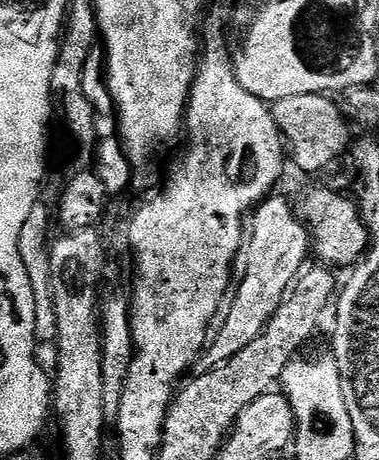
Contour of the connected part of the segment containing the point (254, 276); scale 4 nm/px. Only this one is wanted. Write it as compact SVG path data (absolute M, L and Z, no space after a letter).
M268 198L261 203L250 220L249 250L246 252L247 272L240 283L238 280L237 290L226 308L219 336L217 331L206 348L205 359L208 359L211 365L226 363L228 359L241 353L241 349L257 341L259 335L267 330L268 324L279 314L289 288L300 278L307 254L312 254L313 240L309 234L308 224L291 212L289 204L275 198Z

